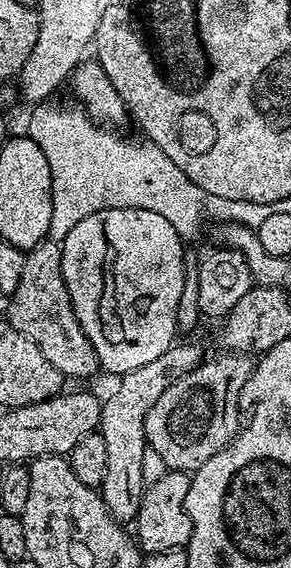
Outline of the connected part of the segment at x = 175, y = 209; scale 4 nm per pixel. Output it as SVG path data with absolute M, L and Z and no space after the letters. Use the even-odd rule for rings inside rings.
M35 104L30 107L31 115L27 118L26 137L33 140L33 144L37 144L37 148L41 148L41 152L45 152L45 160L49 160L49 172L53 180L53 220L51 227L47 233L47 238L50 241L62 243L65 236L69 236L74 226L80 221L85 220L85 216L93 216L93 212L101 212L109 208L145 208L149 212L157 212L161 216L165 216L165 220L169 220L169 224L173 224L173 228L177 228L180 238L190 240L195 234L195 229L199 226L199 221L203 218L203 201L205 195L203 191L197 188L197 184L193 184L189 180L189 176L185 176L185 172L181 172L181 168L177 168L177 164L173 164L173 160L169 160L169 156L165 156L165 152L161 152L161 148L150 144L139 142L126 142L119 134L110 134L110 129L100 128L92 119L88 118L82 109L74 108L75 110L58 110L51 104Z

